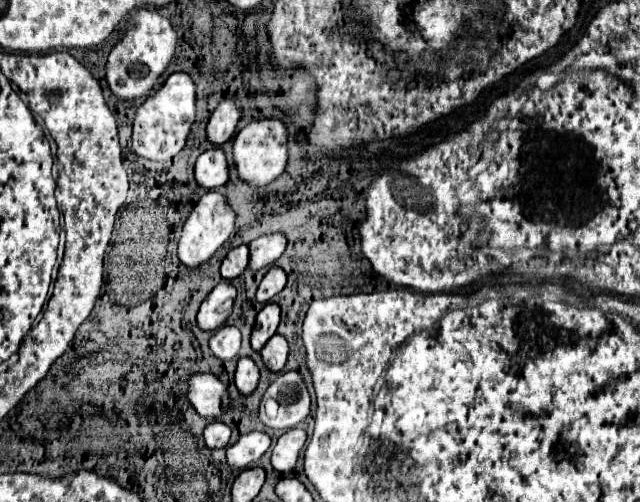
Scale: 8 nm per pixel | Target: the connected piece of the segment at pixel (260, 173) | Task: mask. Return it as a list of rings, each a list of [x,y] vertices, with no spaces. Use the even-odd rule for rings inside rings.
[[[262,119],[248,123],[236,137],[234,137],[234,165],[238,177],[254,187],[264,187],[272,183],[286,167],[288,159],[286,147],[286,127],[278,119]]]

